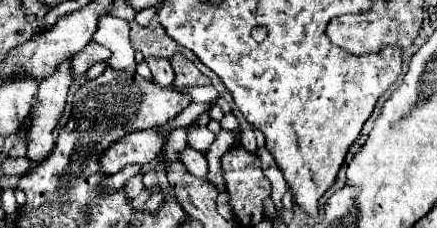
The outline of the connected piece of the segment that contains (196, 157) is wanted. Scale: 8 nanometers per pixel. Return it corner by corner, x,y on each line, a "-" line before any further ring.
185,147
181,153
179,153
179,159
181,163
187,167
189,173
193,173
195,177
203,177
207,179
207,159
203,153
191,149
191,147

